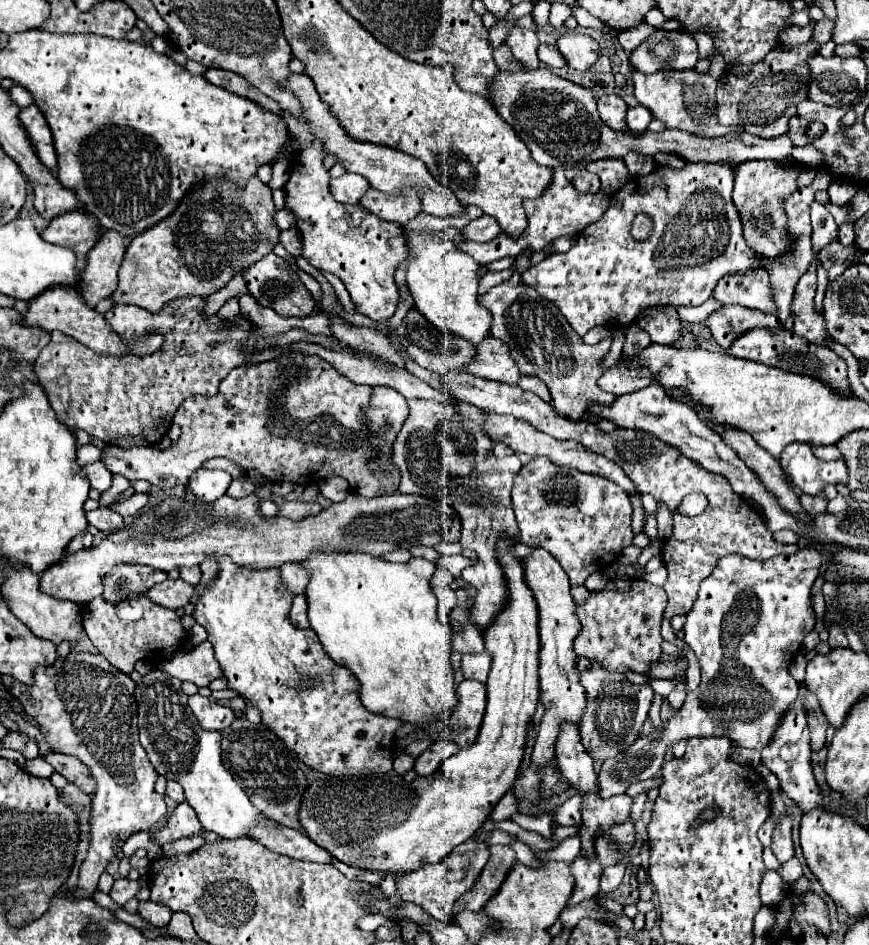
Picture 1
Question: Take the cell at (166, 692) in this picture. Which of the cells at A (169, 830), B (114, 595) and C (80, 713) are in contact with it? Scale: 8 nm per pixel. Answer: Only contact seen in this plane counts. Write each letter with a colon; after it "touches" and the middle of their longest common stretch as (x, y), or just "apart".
A: touches (199, 821)
B: apart
C: touches (138, 734)

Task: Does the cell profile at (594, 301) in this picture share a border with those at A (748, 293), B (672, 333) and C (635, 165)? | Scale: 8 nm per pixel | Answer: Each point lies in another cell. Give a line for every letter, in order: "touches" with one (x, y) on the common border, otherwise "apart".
A: touches (731, 273)
B: touches (653, 307)
C: touches (644, 174)

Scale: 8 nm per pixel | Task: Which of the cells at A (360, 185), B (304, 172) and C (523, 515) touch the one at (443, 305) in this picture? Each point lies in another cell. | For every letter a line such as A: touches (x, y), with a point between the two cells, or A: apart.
A: apart
B: touches (405, 242)
C: apart

